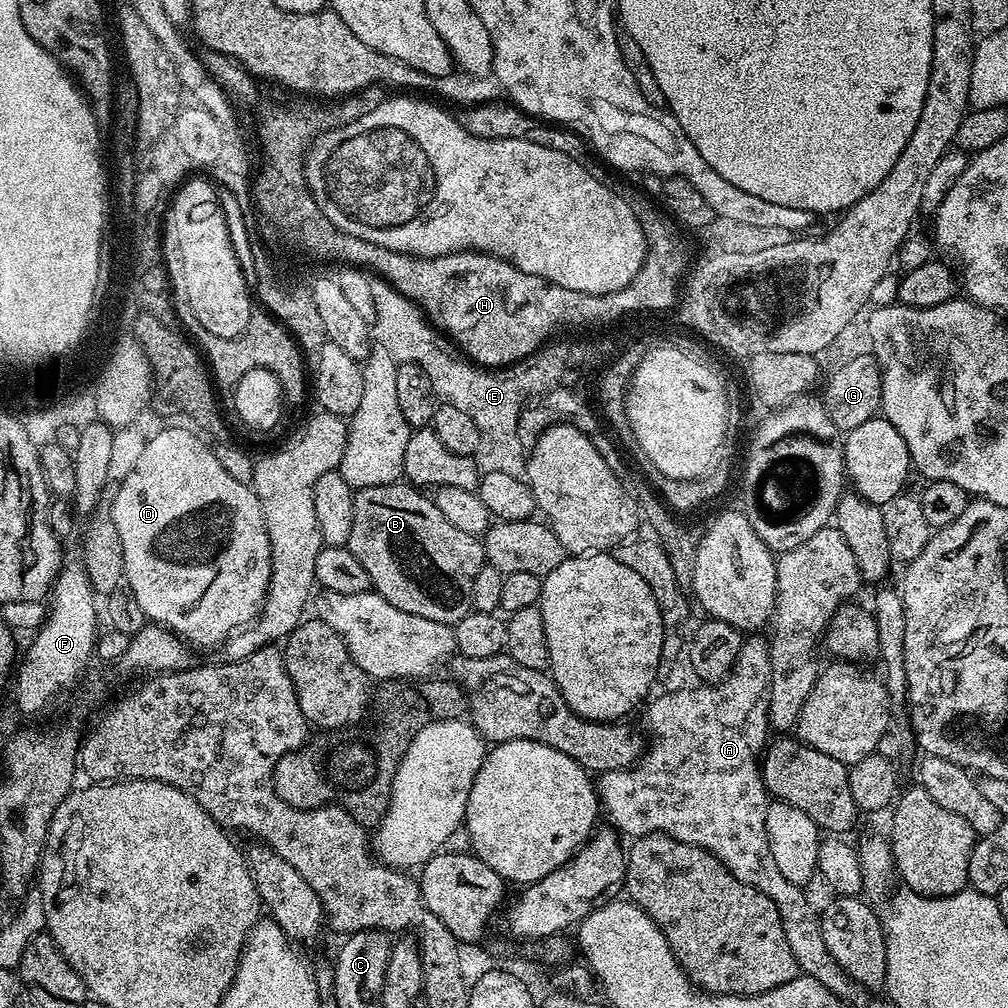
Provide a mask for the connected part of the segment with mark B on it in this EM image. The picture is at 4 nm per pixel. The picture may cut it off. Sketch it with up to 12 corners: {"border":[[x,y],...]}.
{"border":[[407,482],[355,489],[346,547],[390,606],[453,626],[483,543]]}

